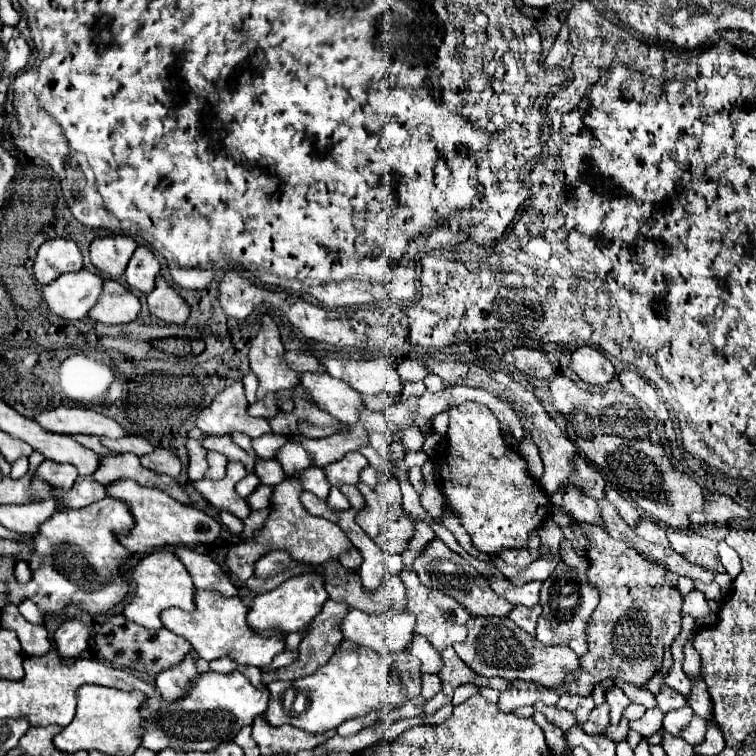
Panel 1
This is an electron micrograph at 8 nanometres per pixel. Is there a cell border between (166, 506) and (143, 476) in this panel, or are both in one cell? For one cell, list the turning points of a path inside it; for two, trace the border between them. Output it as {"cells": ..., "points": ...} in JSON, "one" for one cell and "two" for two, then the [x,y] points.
{"cells":"two","points":[[106,487],[123,479],[130,479],[142,486],[159,488],[167,492],[172,498],[179,500],[182,504],[192,507]]}

